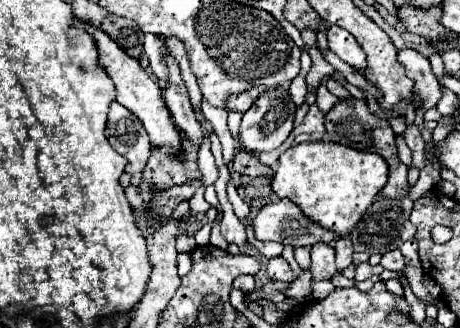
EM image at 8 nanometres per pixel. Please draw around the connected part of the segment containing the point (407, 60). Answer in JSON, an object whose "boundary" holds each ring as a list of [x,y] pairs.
{"boundary":[[[412,48],[398,50],[398,62],[404,66],[406,76],[410,80],[414,80],[414,92],[422,100],[422,106],[418,108],[418,114],[416,114],[416,126],[422,126],[424,124],[424,120],[422,120],[424,112],[428,108],[434,108],[442,96],[440,84],[432,72],[428,58],[418,54],[416,50],[412,50]]]}

